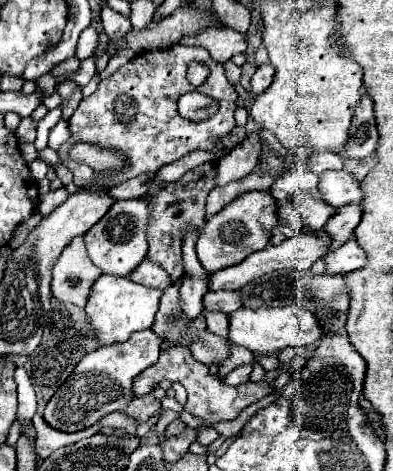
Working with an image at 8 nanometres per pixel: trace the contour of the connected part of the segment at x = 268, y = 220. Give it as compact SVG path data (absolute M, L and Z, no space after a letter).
M246 192L232 200L230 206L220 210L216 216L212 216L200 230L198 242L196 242L196 252L198 260L204 266L208 274L214 274L222 268L234 266L242 262L246 256L252 252L258 252L266 248L272 236L272 228L278 224L278 214L276 214L276 204L270 192Z

